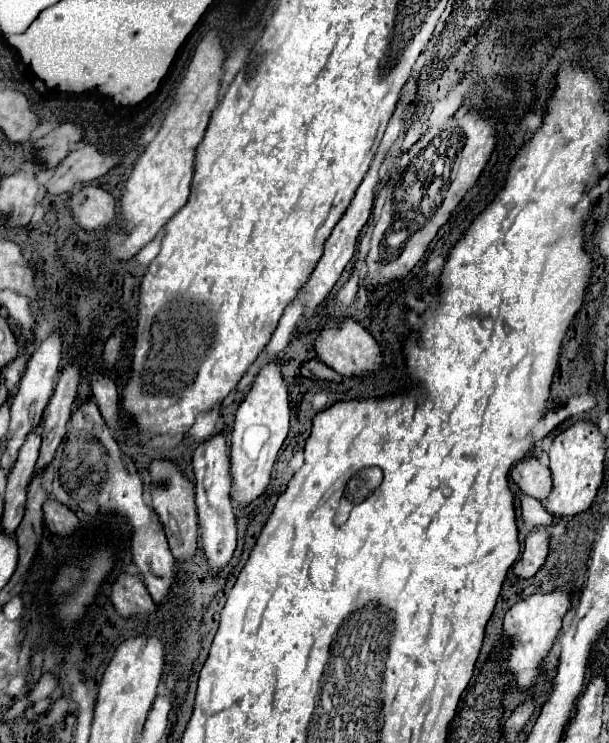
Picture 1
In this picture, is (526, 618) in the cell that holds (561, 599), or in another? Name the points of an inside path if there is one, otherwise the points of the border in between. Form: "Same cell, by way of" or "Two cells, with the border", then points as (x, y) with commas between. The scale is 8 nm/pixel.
Same cell, by way of (545, 610)

